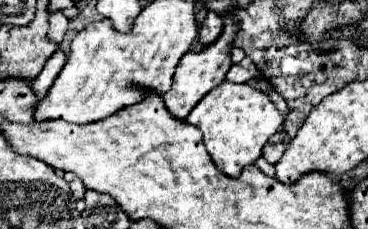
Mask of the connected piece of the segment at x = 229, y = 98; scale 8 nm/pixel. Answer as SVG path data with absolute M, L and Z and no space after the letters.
M224 80L198 102L186 122L202 130L206 150L210 152L216 168L230 178L238 178L246 166L254 164L262 156L262 148L282 124L282 114L264 92L254 90L248 84Z

